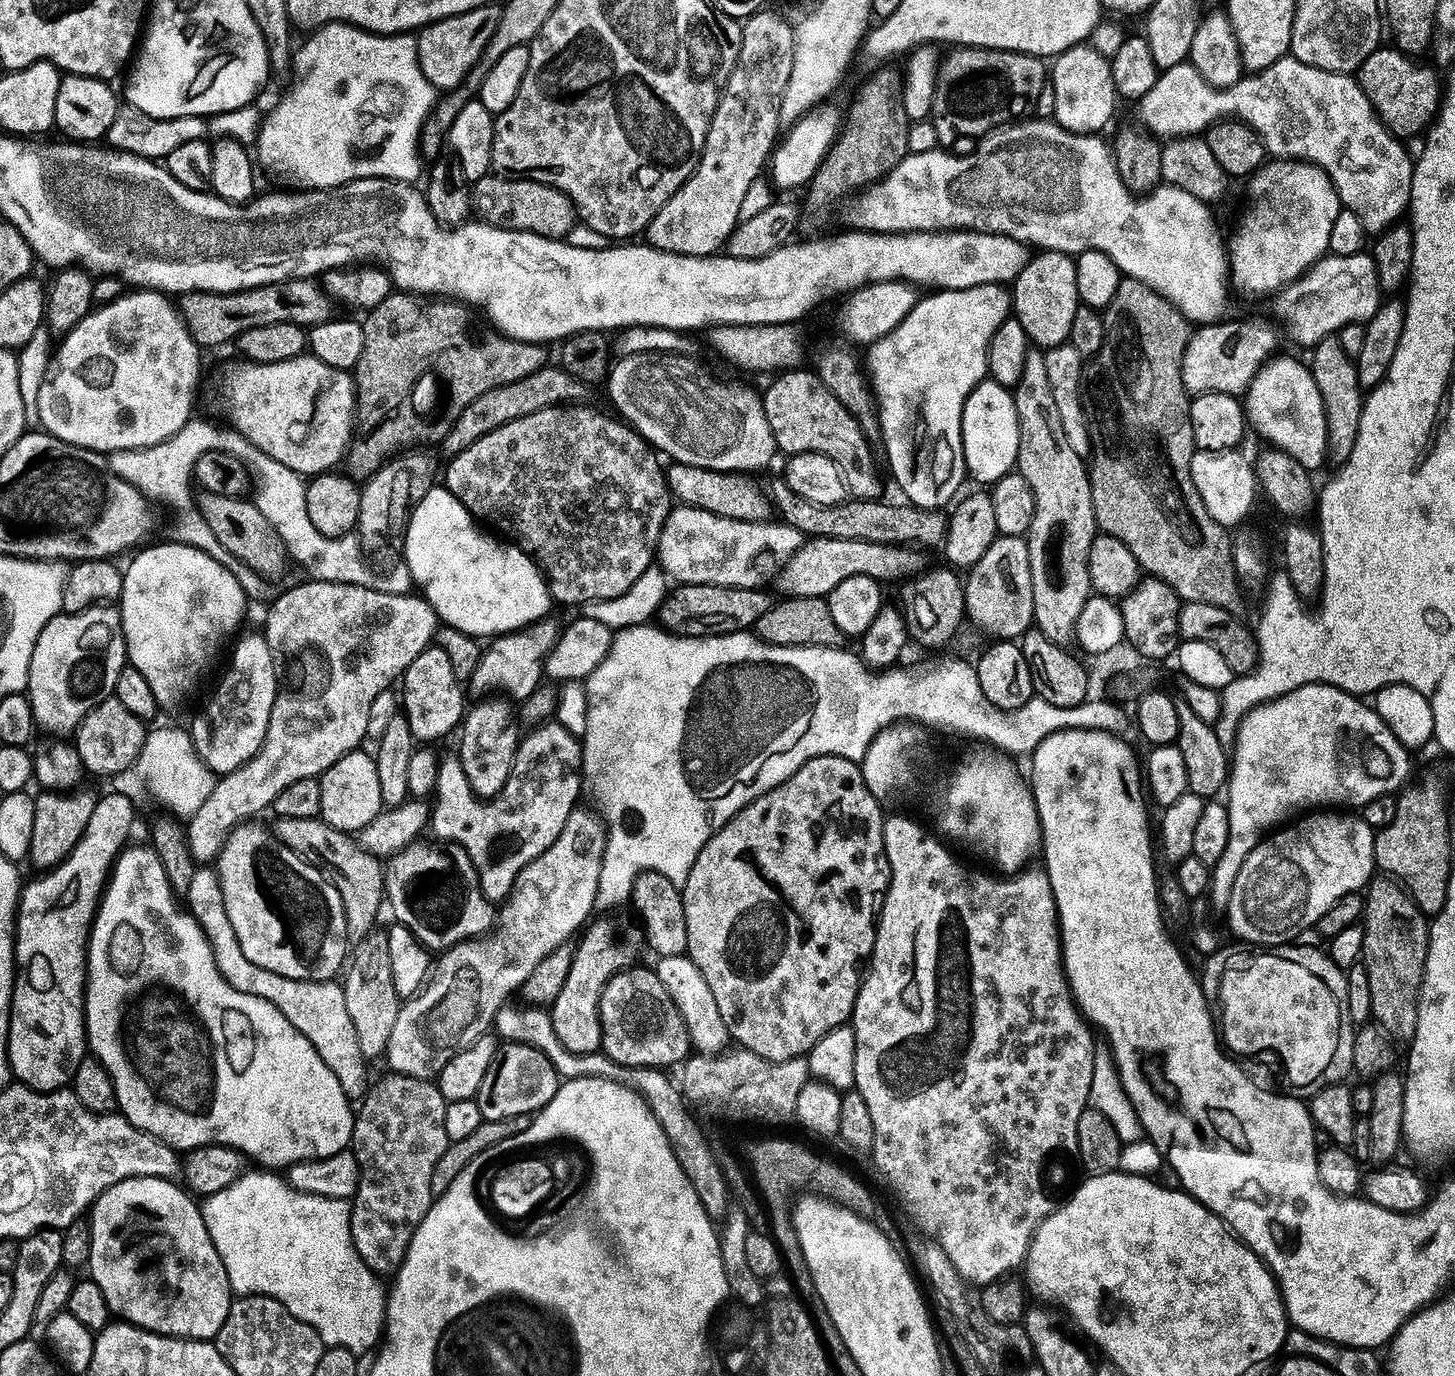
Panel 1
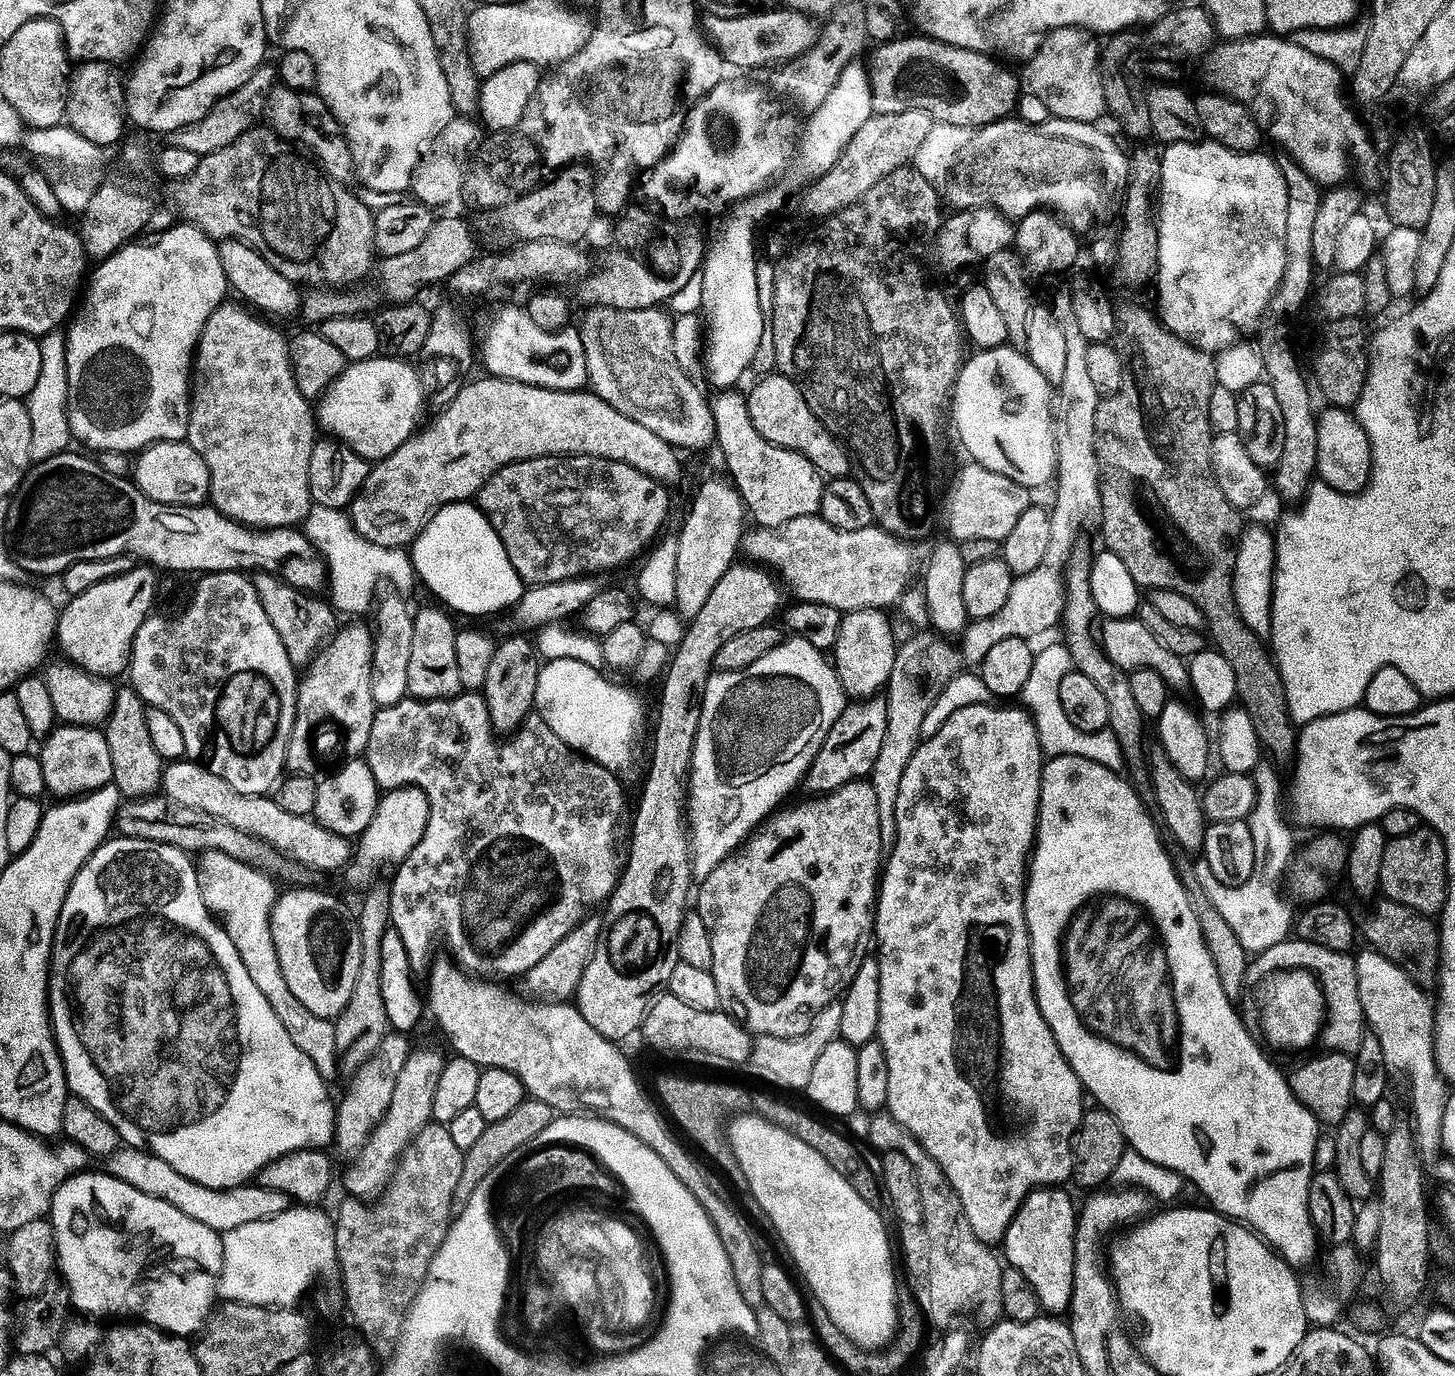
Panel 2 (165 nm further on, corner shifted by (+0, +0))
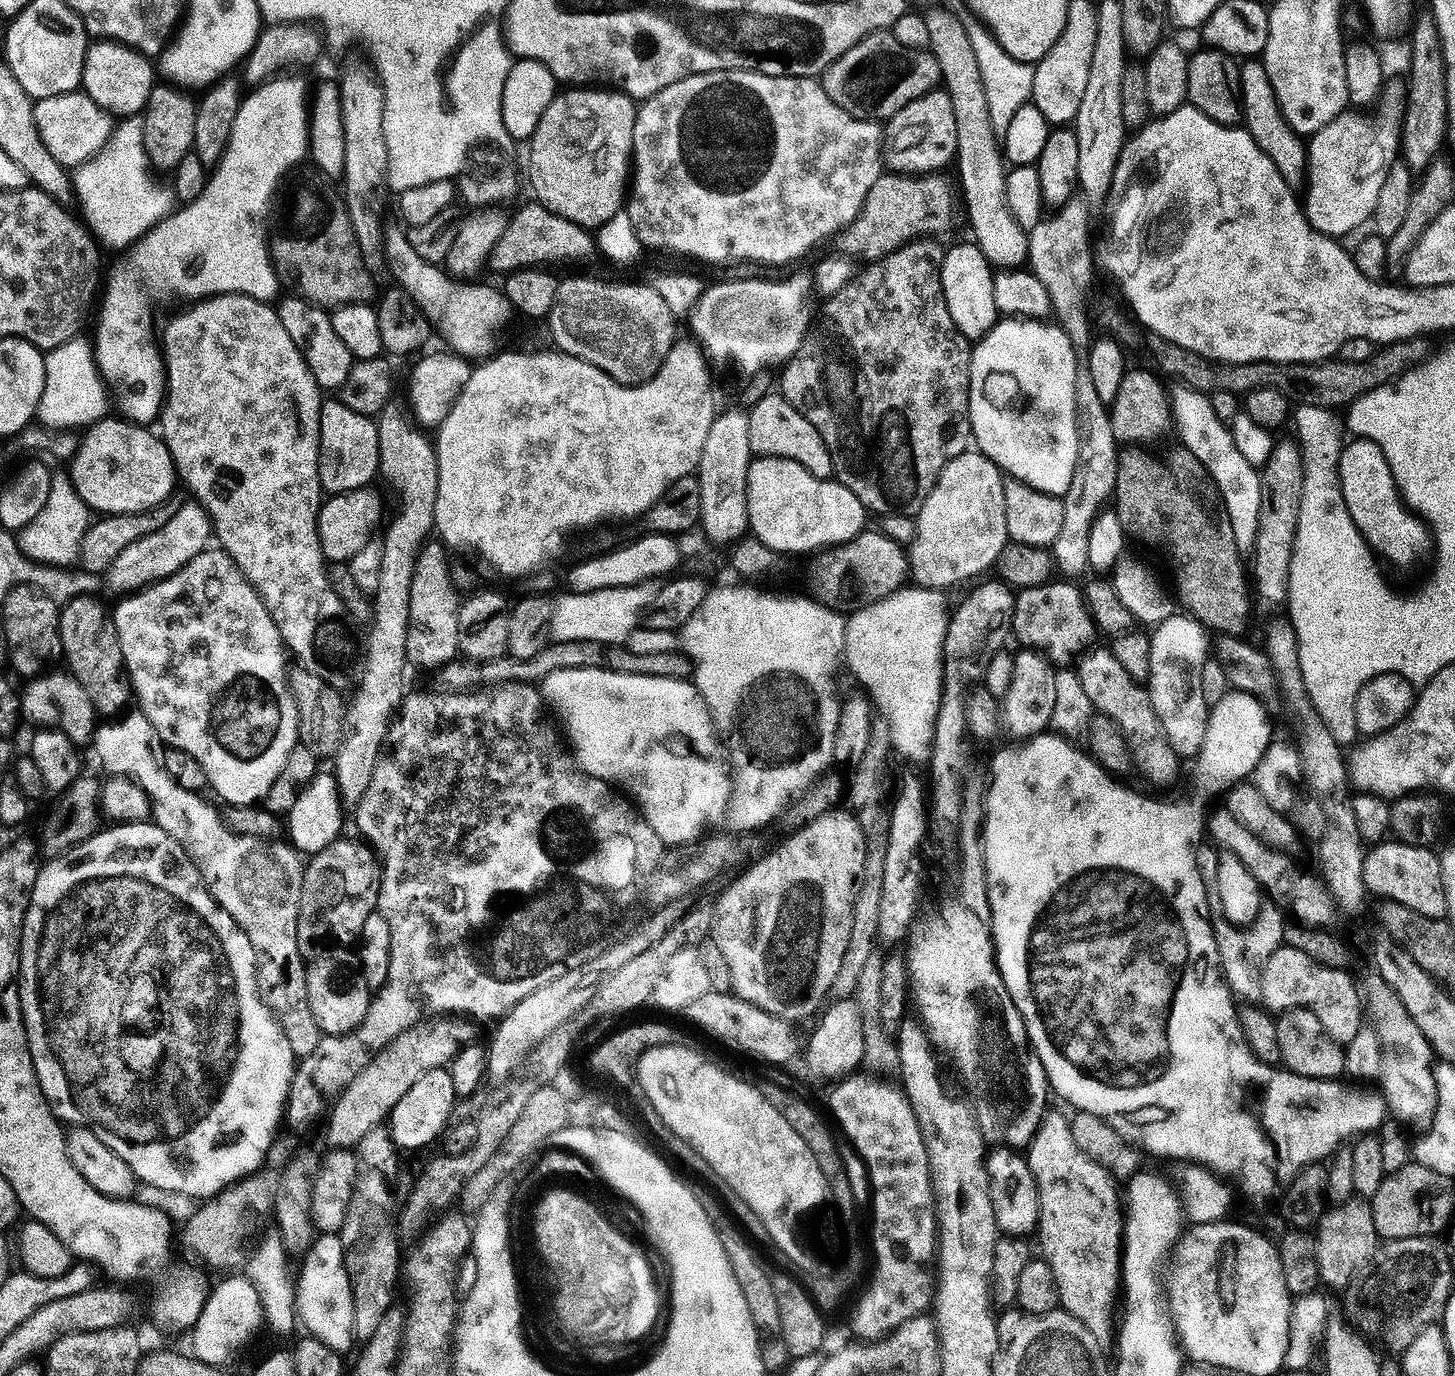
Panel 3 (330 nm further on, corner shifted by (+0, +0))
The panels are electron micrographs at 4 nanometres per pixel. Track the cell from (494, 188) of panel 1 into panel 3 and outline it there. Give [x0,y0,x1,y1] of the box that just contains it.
[528,90,638,230]

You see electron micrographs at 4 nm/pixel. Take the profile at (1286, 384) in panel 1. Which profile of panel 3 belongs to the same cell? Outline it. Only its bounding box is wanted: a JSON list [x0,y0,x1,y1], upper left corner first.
[1339,438,1435,570]

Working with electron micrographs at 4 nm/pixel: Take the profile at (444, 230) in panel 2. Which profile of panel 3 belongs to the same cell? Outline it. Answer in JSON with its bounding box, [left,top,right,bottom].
[488,202,598,274]

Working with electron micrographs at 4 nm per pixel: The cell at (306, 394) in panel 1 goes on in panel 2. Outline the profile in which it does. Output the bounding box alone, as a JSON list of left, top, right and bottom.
[318,354,424,462]

